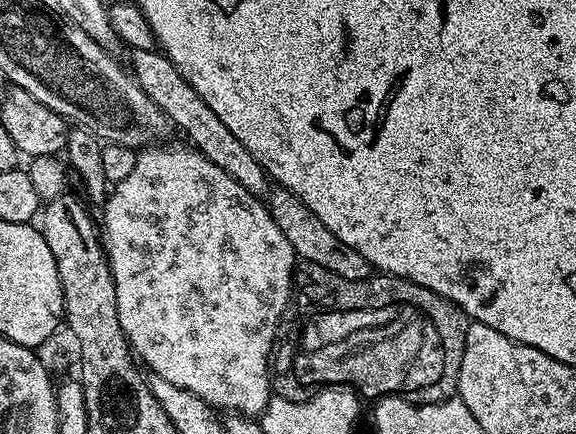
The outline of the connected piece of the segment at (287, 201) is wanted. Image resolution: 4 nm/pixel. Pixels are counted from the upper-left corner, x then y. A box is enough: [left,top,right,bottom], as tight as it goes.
[267,187,371,281]

